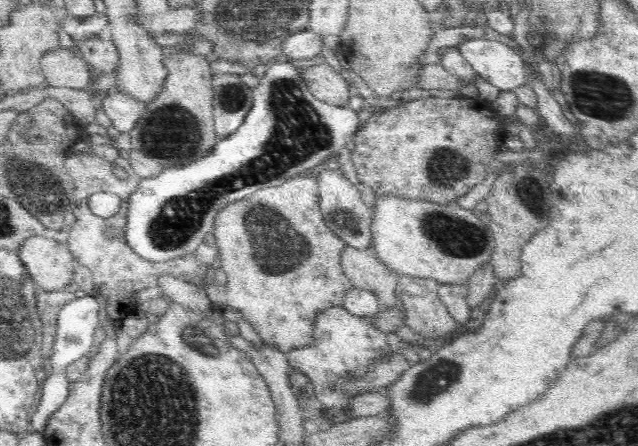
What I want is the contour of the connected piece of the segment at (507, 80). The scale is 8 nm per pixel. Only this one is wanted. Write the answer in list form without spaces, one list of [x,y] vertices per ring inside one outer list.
[[[474,38],[461,42],[457,49],[478,75],[500,91],[513,90],[528,82],[528,66],[506,43]]]

